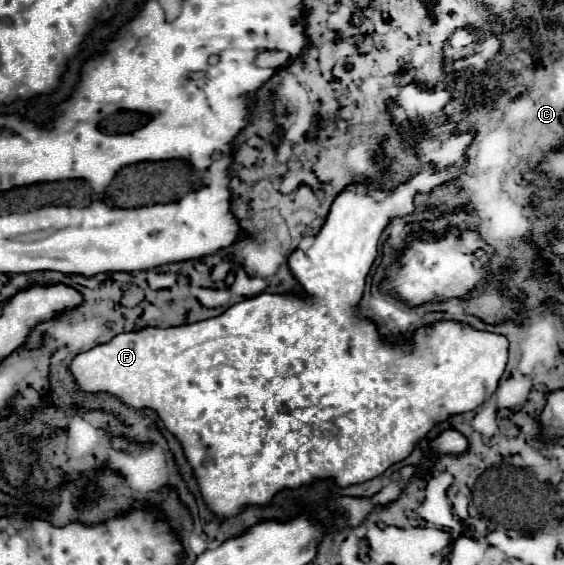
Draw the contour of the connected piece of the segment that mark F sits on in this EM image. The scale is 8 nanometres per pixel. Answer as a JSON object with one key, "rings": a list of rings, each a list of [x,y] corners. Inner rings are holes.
{"rings":[[[408,84],[400,90],[400,94],[394,100],[394,108],[392,108],[394,122],[400,124],[402,130],[408,130],[408,128],[414,128],[414,126],[406,126],[406,122],[414,116],[420,116],[428,122],[430,130],[436,134],[434,140],[424,138],[418,144],[418,158],[422,160],[422,170],[416,172],[410,182],[400,184],[394,192],[382,192],[382,190],[378,190],[376,184],[366,184],[366,182],[352,184],[352,186],[344,188],[344,192],[334,200],[322,230],[314,236],[312,246],[308,250],[298,248],[288,258],[288,266],[290,266],[292,274],[302,284],[302,288],[308,292],[306,300],[300,300],[294,294],[266,294],[264,292],[264,294],[258,294],[256,298],[248,298],[244,302],[238,302],[238,304],[230,306],[218,318],[202,320],[202,322],[196,322],[196,324],[184,324],[184,326],[176,326],[176,328],[144,328],[140,332],[124,332],[124,334],[118,334],[116,338],[112,338],[108,344],[102,344],[102,346],[96,346],[96,348],[88,350],[88,352],[82,352],[72,360],[72,374],[74,374],[76,382],[80,384],[80,388],[84,392],[110,392],[110,394],[118,396],[120,400],[124,400],[128,406],[154,408],[158,412],[158,416],[164,420],[166,428],[182,442],[184,454],[186,454],[188,462],[192,464],[192,468],[198,474],[198,484],[200,484],[202,496],[204,496],[204,500],[208,502],[210,510],[216,516],[230,518],[230,516],[236,516],[248,504],[268,504],[272,500],[272,496],[276,492],[280,492],[282,488],[298,488],[300,484],[310,484],[316,478],[334,478],[336,484],[344,488],[344,486],[360,484],[360,482],[366,482],[374,476],[380,476],[388,466],[392,466],[394,462],[404,460],[412,452],[416,442],[420,438],[424,438],[436,422],[442,422],[452,414],[470,412],[470,410],[482,406],[484,400],[496,390],[498,380],[500,380],[500,376],[504,372],[504,366],[506,366],[506,360],[508,360],[508,340],[504,336],[490,334],[490,332],[480,332],[480,330],[474,330],[466,324],[440,322],[438,328],[434,330],[432,342],[422,342],[420,338],[414,338],[414,344],[410,348],[404,340],[398,340],[398,342],[382,340],[382,334],[380,334],[380,330],[376,328],[374,322],[360,320],[356,316],[356,306],[362,298],[364,280],[370,272],[372,262],[378,256],[378,238],[380,238],[382,230],[386,228],[386,224],[394,216],[404,216],[404,214],[410,214],[414,210],[414,194],[416,192],[430,192],[436,184],[440,184],[444,180],[450,180],[450,178],[456,178],[462,172],[462,164],[466,162],[464,150],[466,150],[468,142],[472,142],[472,134],[464,134],[464,136],[450,134],[452,124],[446,122],[444,116],[442,116],[442,108],[450,100],[450,96],[452,94],[446,92],[446,88],[442,84],[436,86],[434,90],[424,90],[424,88],[418,88],[414,84]],[[432,162],[436,164],[436,172],[430,166]]]}

